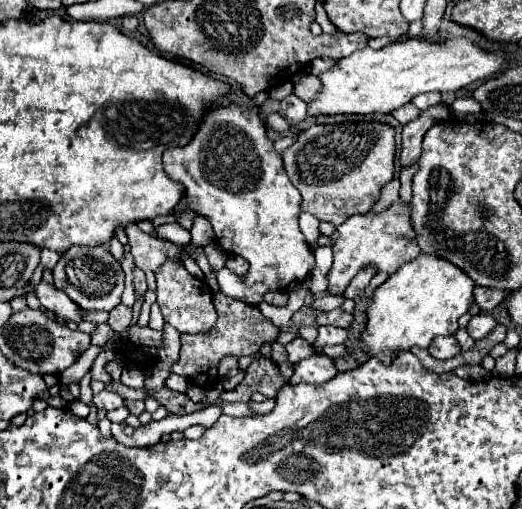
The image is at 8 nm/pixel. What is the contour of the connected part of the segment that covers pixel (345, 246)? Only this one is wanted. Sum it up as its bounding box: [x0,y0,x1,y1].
[329,202,419,294]

